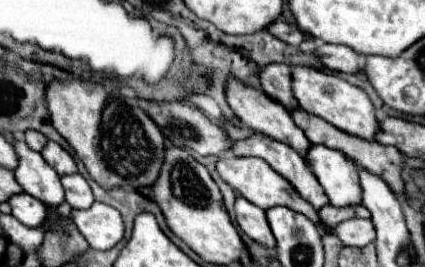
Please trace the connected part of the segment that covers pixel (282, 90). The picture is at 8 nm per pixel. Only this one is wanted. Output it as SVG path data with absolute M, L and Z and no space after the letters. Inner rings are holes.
M268 64L266 68L260 70L258 78L260 78L260 86L262 90L276 102L280 102L284 108L292 110L298 108L298 102L294 98L294 92L290 88L290 66L286 64Z

